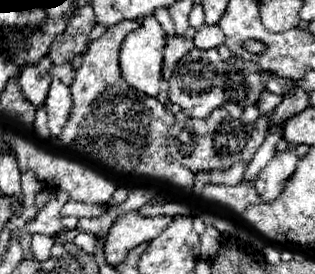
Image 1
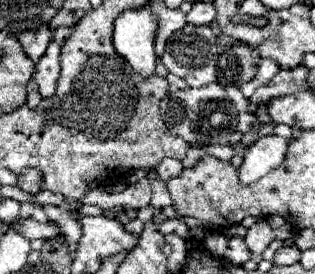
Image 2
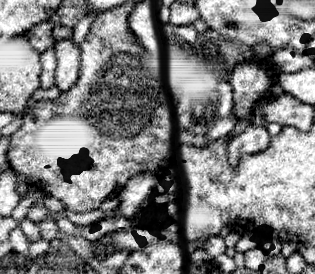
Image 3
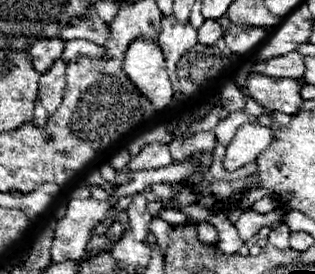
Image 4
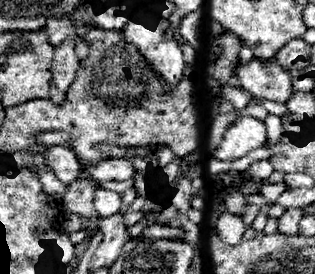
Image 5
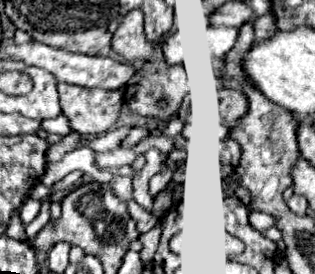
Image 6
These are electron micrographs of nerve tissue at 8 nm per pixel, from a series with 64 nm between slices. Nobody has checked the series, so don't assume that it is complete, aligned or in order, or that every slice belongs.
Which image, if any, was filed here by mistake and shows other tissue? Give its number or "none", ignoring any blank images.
6

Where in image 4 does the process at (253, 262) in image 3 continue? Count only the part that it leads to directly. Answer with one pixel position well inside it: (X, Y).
(279, 237)

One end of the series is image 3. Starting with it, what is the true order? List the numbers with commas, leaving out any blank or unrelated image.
3, 1, 2, 4, 5

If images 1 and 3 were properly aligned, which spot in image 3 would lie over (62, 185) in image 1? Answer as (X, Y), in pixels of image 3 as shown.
(54, 184)

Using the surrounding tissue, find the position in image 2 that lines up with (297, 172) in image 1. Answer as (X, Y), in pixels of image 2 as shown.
(285, 150)

